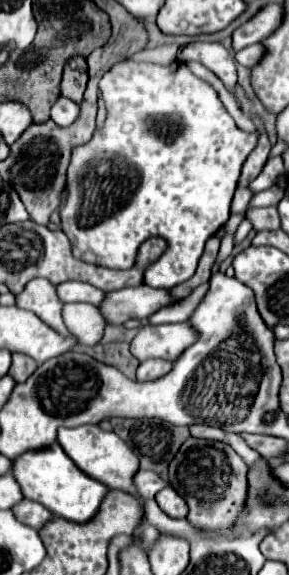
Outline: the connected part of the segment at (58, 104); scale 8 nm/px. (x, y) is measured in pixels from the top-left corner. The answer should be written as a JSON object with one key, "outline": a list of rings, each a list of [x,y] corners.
{"outline":[[[61,95],[61,97],[55,101],[55,105],[51,107],[51,119],[53,119],[57,125],[61,125],[61,127],[71,125],[71,123],[77,119],[77,115],[79,115],[79,105],[73,103],[71,99],[63,97],[63,95]]]}

